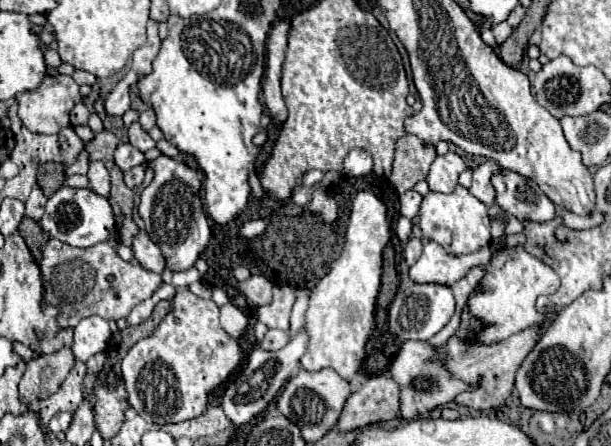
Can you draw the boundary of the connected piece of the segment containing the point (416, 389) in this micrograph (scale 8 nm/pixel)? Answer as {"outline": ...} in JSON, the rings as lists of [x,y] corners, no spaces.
{"outline":[[[405,341],[389,369],[391,377],[397,381],[401,389],[401,417],[403,419],[417,419],[431,413],[435,407],[443,407],[453,403],[453,399],[463,391],[475,391],[477,385],[469,385],[461,379],[455,379],[445,371],[443,353],[437,347],[429,345],[427,341]]]}

